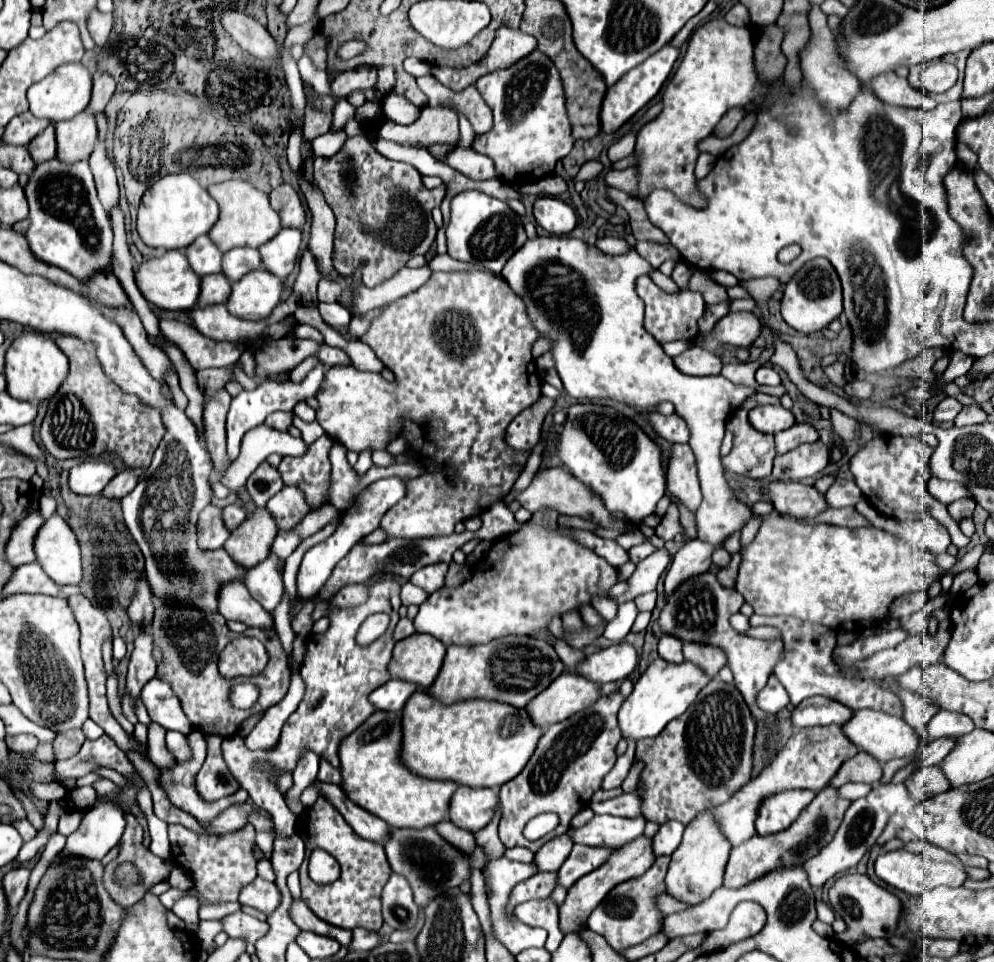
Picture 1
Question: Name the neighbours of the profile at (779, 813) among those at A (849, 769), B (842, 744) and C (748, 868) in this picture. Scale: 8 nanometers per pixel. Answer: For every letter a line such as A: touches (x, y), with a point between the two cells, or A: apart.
A: apart
B: touches (777, 794)
C: touches (792, 824)

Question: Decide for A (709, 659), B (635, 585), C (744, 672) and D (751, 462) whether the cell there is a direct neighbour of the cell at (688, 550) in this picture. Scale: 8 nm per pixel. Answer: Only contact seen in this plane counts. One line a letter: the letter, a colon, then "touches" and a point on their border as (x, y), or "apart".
A: apart
B: touches (670, 562)
C: touches (686, 579)
D: apart

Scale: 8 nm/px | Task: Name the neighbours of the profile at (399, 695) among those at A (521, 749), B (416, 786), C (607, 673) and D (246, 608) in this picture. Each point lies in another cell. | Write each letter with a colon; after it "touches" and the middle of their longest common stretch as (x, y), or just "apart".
A: touches (408, 699)
B: touches (388, 710)
C: apart
D: apart

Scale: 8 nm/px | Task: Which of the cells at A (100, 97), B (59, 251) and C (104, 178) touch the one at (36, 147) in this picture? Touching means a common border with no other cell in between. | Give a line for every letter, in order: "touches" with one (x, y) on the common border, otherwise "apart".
A: apart
B: touches (46, 160)
C: apart

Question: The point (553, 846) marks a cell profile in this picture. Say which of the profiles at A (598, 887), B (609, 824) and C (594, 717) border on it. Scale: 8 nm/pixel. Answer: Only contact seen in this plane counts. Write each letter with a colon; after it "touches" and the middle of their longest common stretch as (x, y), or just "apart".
A: apart
B: touches (570, 838)
C: touches (548, 841)

